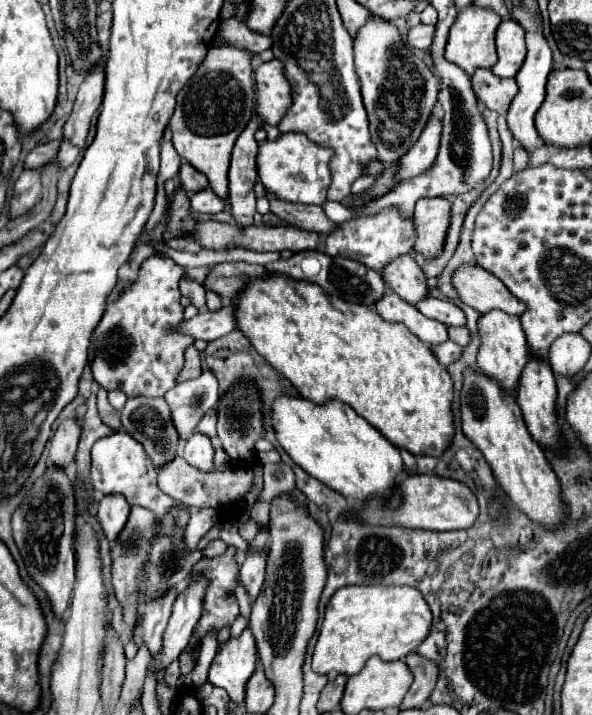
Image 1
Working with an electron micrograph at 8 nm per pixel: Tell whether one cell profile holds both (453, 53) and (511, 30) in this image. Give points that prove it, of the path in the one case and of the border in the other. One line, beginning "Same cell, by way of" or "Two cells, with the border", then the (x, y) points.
Two cells, with the border (492, 69), (496, 65), (496, 62), (498, 62), (497, 48), (495, 45), (495, 33), (498, 29), (498, 26), (503, 21)

